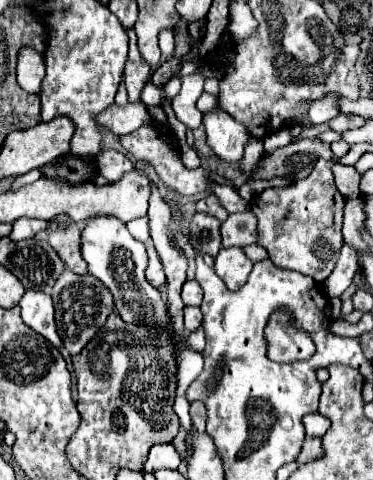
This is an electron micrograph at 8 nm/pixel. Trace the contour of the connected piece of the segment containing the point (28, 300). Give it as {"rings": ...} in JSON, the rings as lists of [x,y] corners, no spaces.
{"rings":[[[26,290],[22,300],[22,320],[34,328],[40,336],[44,336],[54,348],[62,348],[62,340],[56,332],[56,322],[54,322],[54,306],[52,306],[52,296],[46,292],[38,290]]]}

